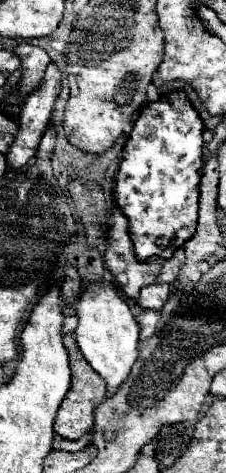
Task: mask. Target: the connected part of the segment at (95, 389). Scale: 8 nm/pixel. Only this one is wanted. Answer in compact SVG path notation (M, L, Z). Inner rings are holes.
M68 333L64 335L64 345L68 349L68 355L70 355L70 367L72 367L72 385L70 385L70 391L68 395L64 397L60 409L58 409L58 415L56 415L56 421L54 421L54 431L66 439L78 439L82 437L88 429L92 429L92 421L94 421L94 409L96 405L100 405L106 397L106 383L102 381L102 377L90 367L90 363L82 357L78 345L76 345L76 337L74 333Z

